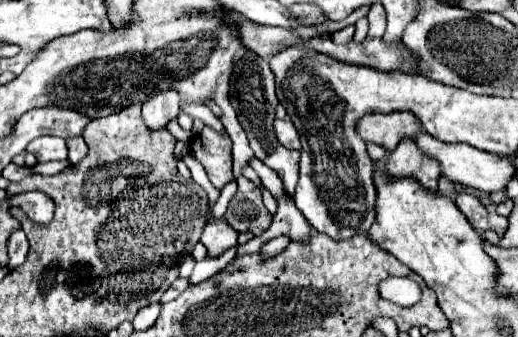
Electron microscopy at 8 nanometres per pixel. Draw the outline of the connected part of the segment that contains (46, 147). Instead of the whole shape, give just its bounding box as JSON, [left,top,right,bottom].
[26,136,68,162]

